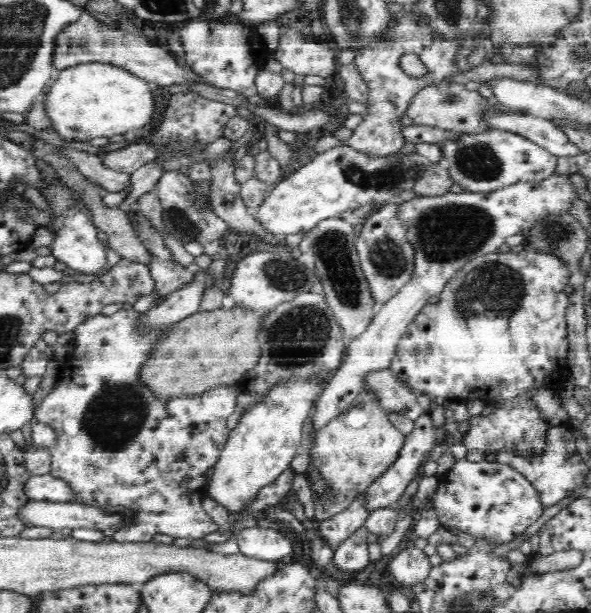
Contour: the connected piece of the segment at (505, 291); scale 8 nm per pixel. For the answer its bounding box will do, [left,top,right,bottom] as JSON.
[390,250,570,453]

